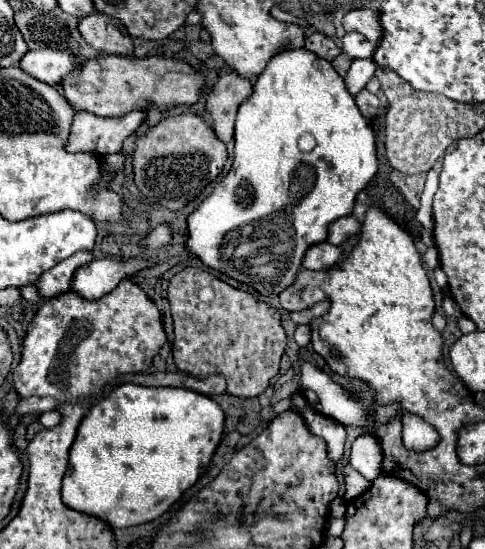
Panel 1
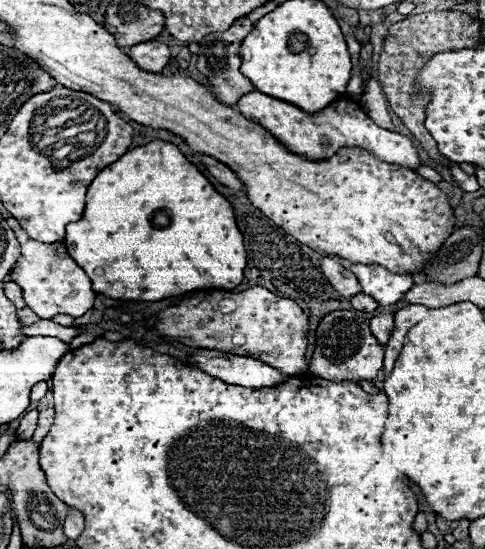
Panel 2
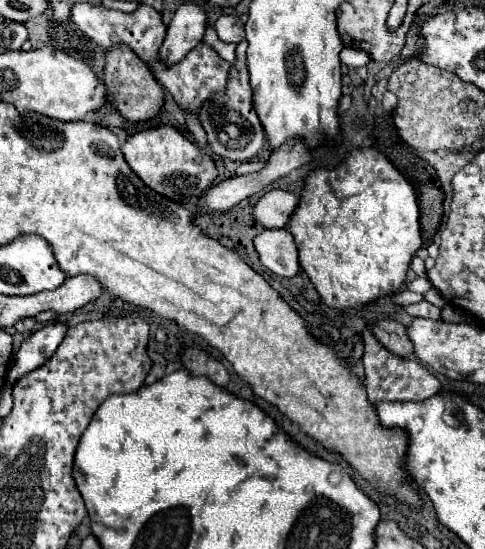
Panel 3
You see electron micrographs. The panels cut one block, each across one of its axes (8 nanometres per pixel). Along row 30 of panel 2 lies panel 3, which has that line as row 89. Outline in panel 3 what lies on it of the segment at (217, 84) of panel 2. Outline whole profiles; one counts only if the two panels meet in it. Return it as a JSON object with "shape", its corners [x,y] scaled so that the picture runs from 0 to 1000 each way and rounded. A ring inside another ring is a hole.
{"shape":[[[499,73],[487,84],[487,113],[474,124],[470,153],[462,168],[441,168],[412,197],[412,222],[429,248],[429,266],[441,281],[499,295],[515,291],[536,277],[536,270],[548,262],[544,233],[536,226],[536,215],[528,211],[528,200],[520,197],[520,164],[511,153],[511,124],[507,124],[507,73]]]}

